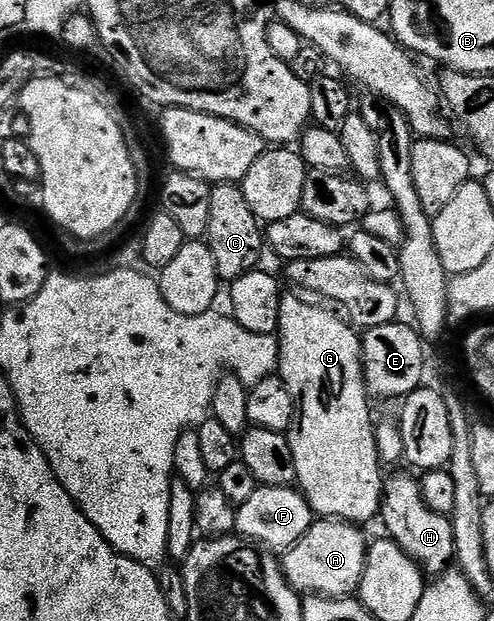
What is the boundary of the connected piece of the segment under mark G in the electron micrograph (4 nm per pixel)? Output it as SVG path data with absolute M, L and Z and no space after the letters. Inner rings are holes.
M298 294L283 295L278 319L278 371L294 403L294 425L288 433L292 462L296 462L296 484L315 517L342 520L365 526L379 515L384 487L384 466L376 450L375 421L370 421L371 397L362 377L362 337L337 311L325 312L305 304Z

